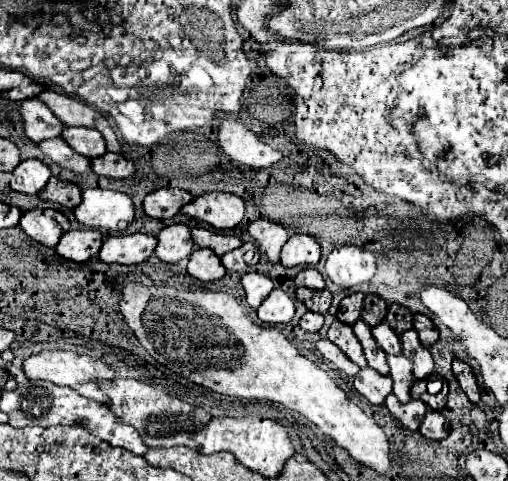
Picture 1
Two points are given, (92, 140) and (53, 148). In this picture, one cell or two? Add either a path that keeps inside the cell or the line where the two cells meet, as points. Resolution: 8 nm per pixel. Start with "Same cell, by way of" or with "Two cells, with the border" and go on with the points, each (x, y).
Two cells, with the border (62, 136), (64, 141), (76, 153), (89, 157), (91, 160)

